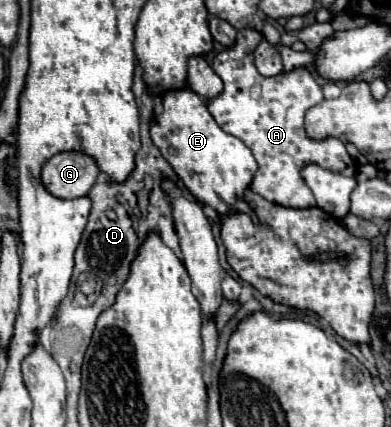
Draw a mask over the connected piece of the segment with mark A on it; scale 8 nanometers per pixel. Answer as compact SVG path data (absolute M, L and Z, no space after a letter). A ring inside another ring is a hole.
M241 29L237 33L237 43L215 55L213 71L223 79L223 91L207 101L207 109L225 133L241 139L251 149L259 165L251 181L251 189L255 193L283 207L313 207L315 197L299 177L303 163L317 163L327 169L339 169L351 177L357 173L357 165L349 157L341 139L329 137L325 141L313 141L305 133L305 113L323 101L321 87L309 71L295 69L275 77L261 77L257 73L253 63L253 49L261 39L261 33Z

